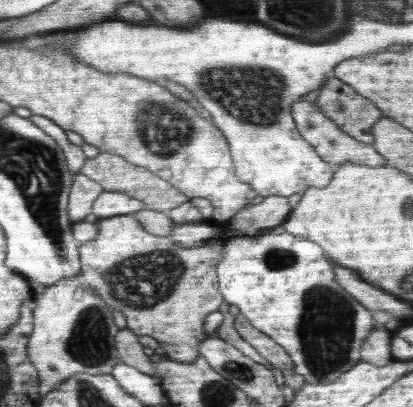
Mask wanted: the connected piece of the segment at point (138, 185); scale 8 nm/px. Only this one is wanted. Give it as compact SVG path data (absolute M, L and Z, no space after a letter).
M100 152L96 157L87 159L79 173L101 184L103 190L128 194L143 202L147 209L156 212L167 213L191 200L187 195L180 193L180 190L177 190L170 181L164 181L160 176L146 172L140 166L127 162L122 156L111 153Z

